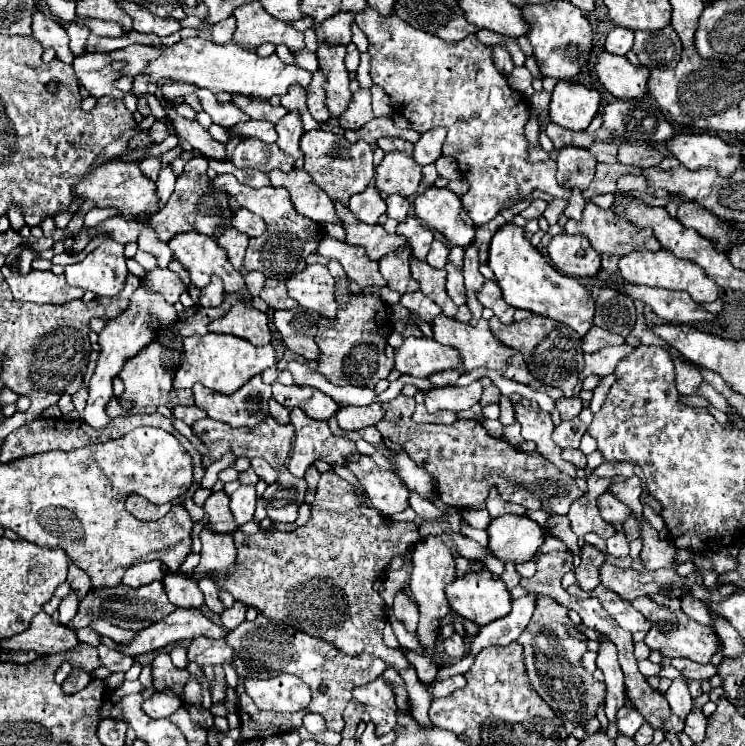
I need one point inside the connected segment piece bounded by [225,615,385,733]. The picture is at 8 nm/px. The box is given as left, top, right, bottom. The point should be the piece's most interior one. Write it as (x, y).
(262, 650)

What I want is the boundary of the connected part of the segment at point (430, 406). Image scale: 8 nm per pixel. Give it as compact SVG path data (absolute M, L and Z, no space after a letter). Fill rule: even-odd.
M479 381L471 383L469 387L437 387L431 389L425 395L425 407L429 413L437 413L437 411L465 411L469 407L473 407L475 403L479 403L483 393L483 387Z

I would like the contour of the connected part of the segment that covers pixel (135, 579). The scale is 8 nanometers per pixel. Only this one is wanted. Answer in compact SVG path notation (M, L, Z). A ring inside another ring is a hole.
M147 561L147 563L139 563L139 565L133 565L127 569L127 573L123 575L123 585L129 585L129 587L141 587L141 585L147 585L151 583L153 579L163 579L165 575L165 567L159 563L159 561Z

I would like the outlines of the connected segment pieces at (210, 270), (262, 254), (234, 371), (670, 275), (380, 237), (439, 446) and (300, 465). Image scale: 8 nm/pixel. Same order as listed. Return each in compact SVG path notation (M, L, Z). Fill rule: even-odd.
M181 233L169 241L173 257L183 263L189 271L191 281L197 287L205 287L211 283L211 277L219 277L223 281L225 295L235 293L243 287L243 275L233 269L227 259L227 253L219 249L213 237L199 233Z
M219 175L217 179L211 181L211 187L229 193L241 207L257 213L267 225L267 229L261 237L255 237L249 241L249 247L245 253L245 263L243 263L247 271L261 271L265 277L287 279L305 269L307 255L317 251L317 245L325 237L325 231L323 231L323 227L319 227L319 223L315 223L295 211L287 189L275 189L275 187L251 189L247 185L241 185L233 175Z
M191 335L183 339L183 349L179 357L179 367L175 371L173 387L183 389L183 387L193 387L195 383L201 383L217 393L231 395L239 387L243 387L251 377L259 375L263 369L273 367L275 361L275 351L271 345L267 347L255 347L247 343L245 339L233 337L233 335Z
M661 249L657 253L651 251L635 251L619 259L619 273L625 283L631 285L647 285L647 287L663 287L673 291L685 291L691 295L695 303L711 303L719 297L717 283L693 261L677 259L671 251Z
M341 203L335 205L335 211L337 211L337 215L343 221L343 227L347 231L347 243L349 245L357 245L357 247L365 247L369 259L373 259L373 261L379 261L387 253L393 253L393 251L403 249L405 243L407 243L403 237L389 235L381 225L361 223Z
M399 394L392 401L383 403L385 417L375 425L379 433L385 439L391 439L393 443L401 445L405 453L423 469L427 469L433 479L437 481L439 497L443 503L457 507L457 509L483 509L485 499L489 495L489 489L495 487L499 495L505 501L523 505L525 509L543 509L549 515L567 515L571 503L583 495L583 491L577 487L575 479L561 473L555 465L551 465L539 451L527 453L519 447L509 445L505 439L495 439L491 437L479 421L465 421L457 419L453 425L431 425L431 423L415 423L412 419L416 401L413 397Z
M293 409L289 413L289 417L291 417L291 425L295 427L293 449L291 449L291 457L289 457L289 463L287 463L287 469L291 471L291 475L303 477L305 469L319 459L327 461L331 465L347 465L347 463L353 463L353 461L359 459L359 451L357 451L355 443L347 438L335 437L329 431L327 421L315 421L315 419L307 417L301 409Z

